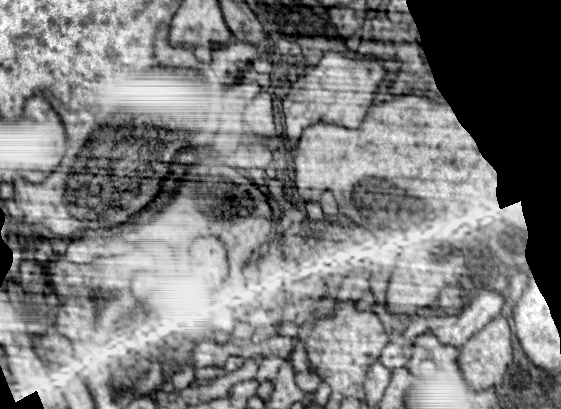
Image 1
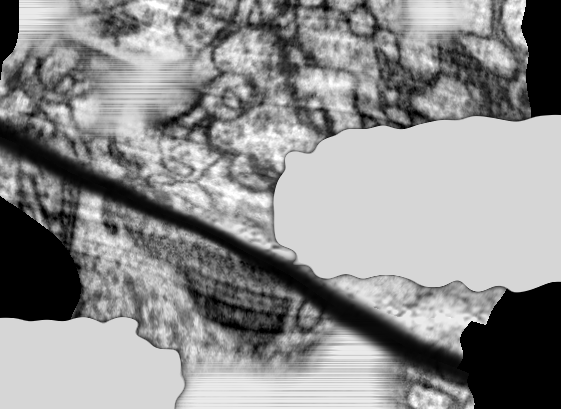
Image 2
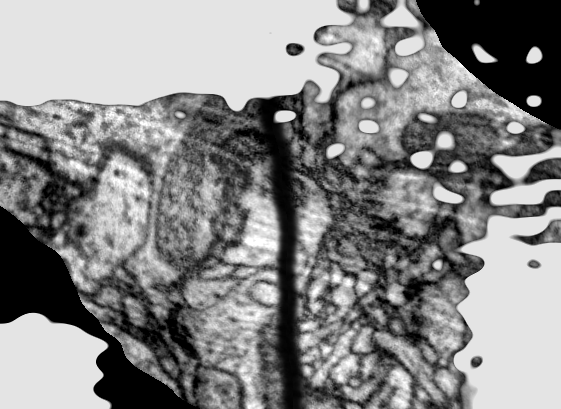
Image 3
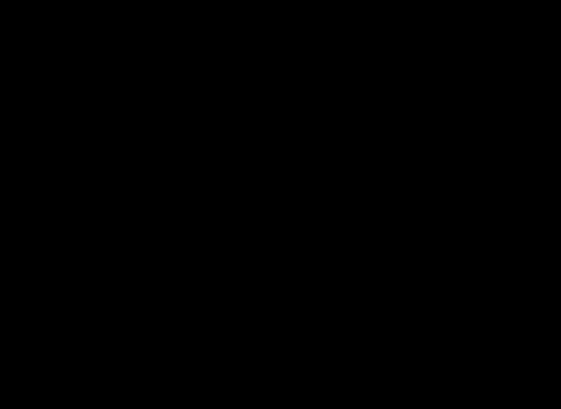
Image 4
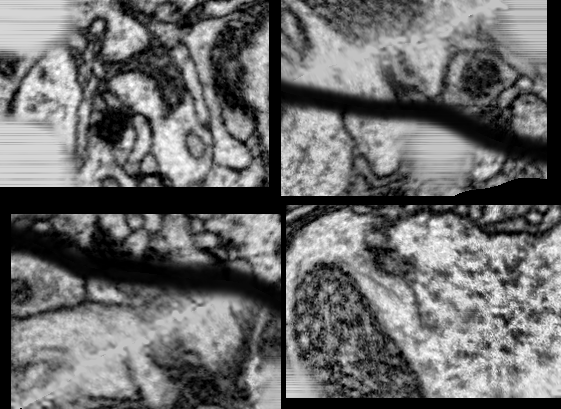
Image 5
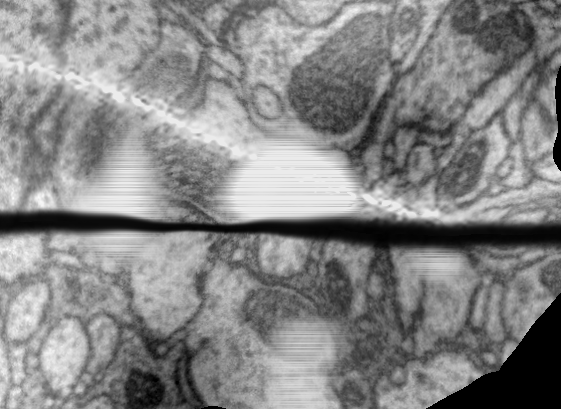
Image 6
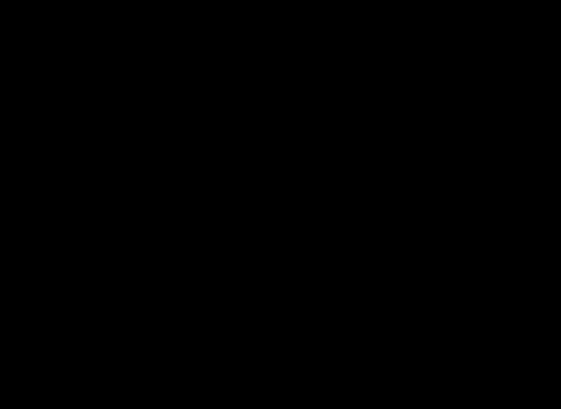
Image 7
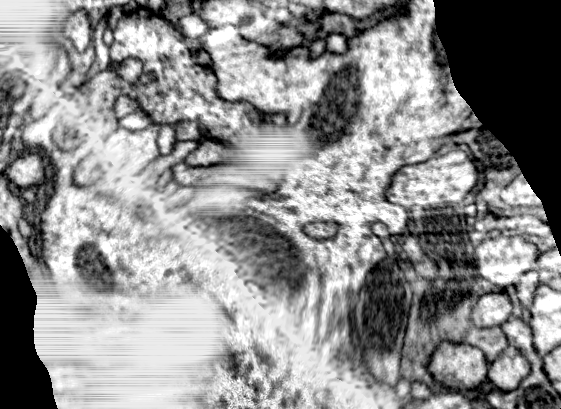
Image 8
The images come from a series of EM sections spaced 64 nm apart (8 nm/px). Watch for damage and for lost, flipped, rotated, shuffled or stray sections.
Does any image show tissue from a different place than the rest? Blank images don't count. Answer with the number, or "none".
none

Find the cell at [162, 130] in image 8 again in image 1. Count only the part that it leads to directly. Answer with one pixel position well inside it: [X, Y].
[217, 200]

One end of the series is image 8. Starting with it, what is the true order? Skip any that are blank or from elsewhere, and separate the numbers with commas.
8, 2, 5, 1, 3, 6

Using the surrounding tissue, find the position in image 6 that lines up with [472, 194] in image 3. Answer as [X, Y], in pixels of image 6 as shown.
[324, 274]

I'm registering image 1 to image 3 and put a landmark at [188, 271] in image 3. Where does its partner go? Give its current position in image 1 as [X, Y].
[85, 221]

